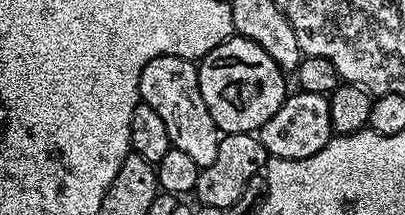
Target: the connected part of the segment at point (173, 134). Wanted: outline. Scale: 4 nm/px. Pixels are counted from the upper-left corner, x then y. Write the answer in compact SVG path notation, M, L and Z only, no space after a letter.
M166 55L150 59L150 63L142 67L140 100L143 104L154 107L154 111L158 111L162 118L162 123L166 123L166 135L170 135L172 148L186 151L194 163L203 167L214 163L222 134L214 119L210 119L210 111L206 111L206 99L202 99L198 83L199 74L197 62L187 57Z

